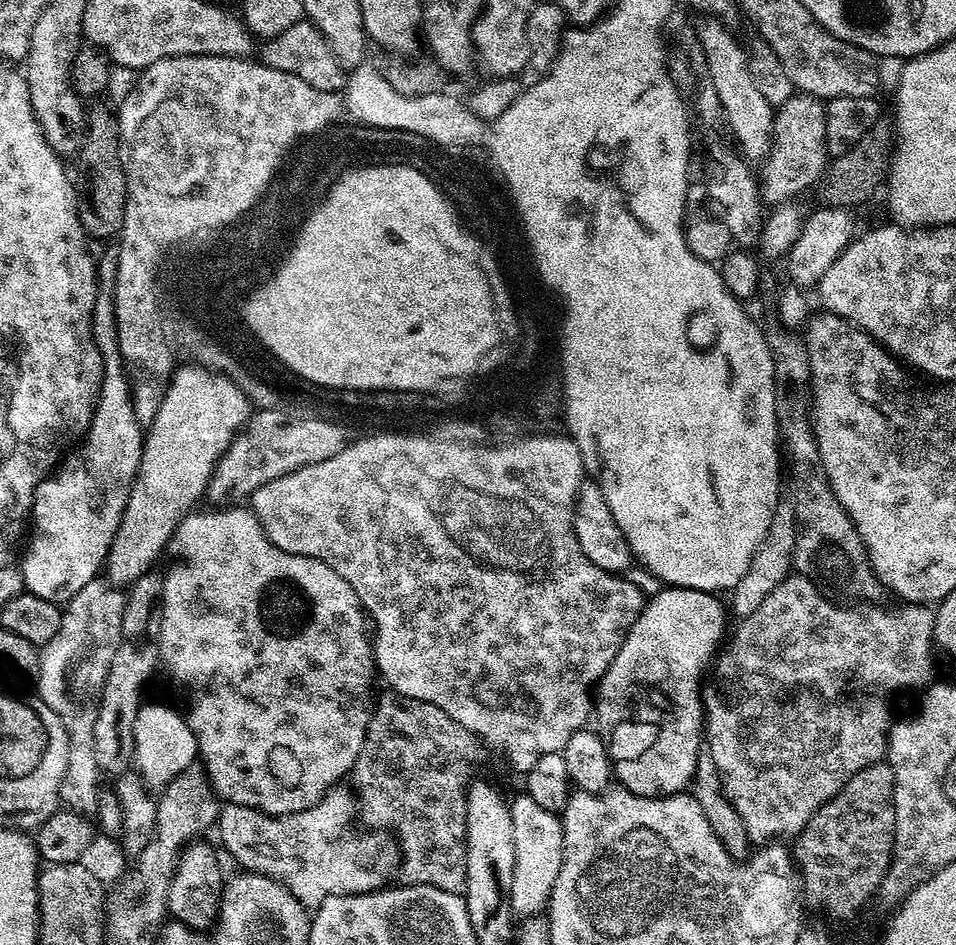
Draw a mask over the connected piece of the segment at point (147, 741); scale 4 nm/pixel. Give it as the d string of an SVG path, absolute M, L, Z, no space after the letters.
M145 703L138 710L138 718L134 722L134 768L145 785L152 790L163 789L178 774L182 774L182 770L186 770L186 766L197 763L198 749L196 739L190 730L187 719L183 715L180 716L172 708L167 708L164 704L148 704Z

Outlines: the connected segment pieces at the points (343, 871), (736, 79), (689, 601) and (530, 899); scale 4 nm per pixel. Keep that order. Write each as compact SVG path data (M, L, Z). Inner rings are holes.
M337 786L329 790L314 806L298 814L268 816L250 806L225 803L220 809L220 840L224 848L237 860L241 869L257 872L284 885L303 908L314 910L326 898L357 896L360 893L379 891L385 887L402 864L402 850L386 830L366 830L355 836L352 824L358 816L358 805L351 789Z
M704 18L694 28L702 54L706 54L706 66L714 90L718 90L718 102L722 102L726 128L732 131L731 139L741 156L749 162L763 161L772 147L772 117L774 108L762 96L751 74L749 53L740 49L733 29L715 18ZM736 139L736 140L735 140Z
M671 586L659 590L653 600L651 597L645 603L640 617L624 635L614 662L610 662L598 685L600 697L594 700L594 716L600 719L598 728L607 743L615 779L639 796L671 796L693 783L698 754L702 751L702 725L706 720L702 700L700 704L700 675L708 663L708 667L713 663L724 636L726 604L720 601L719 595Z
M527 794L511 797L508 809L514 826L514 878L508 891L508 906L513 917L527 918L545 911L562 866L562 826L557 813L542 810Z

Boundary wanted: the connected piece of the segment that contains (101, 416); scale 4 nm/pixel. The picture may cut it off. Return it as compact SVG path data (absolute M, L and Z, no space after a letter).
M97 291L92 311L92 337L100 355L104 358L104 380L100 384L100 397L96 400L96 409L92 411L92 425L89 426L79 447L63 461L59 471L40 485L30 513L32 541L24 552L24 561L19 561L18 564L27 591L34 593L38 598L46 598L61 606L67 605L68 601L74 598L74 594L78 594L78 590L86 586L86 582L97 579L101 575L118 526L124 520L124 511L128 495L132 492L132 484L136 481L137 472L140 471L145 433L134 414L130 380L124 377L126 361L120 354L120 345L115 331L115 295L111 291Z

